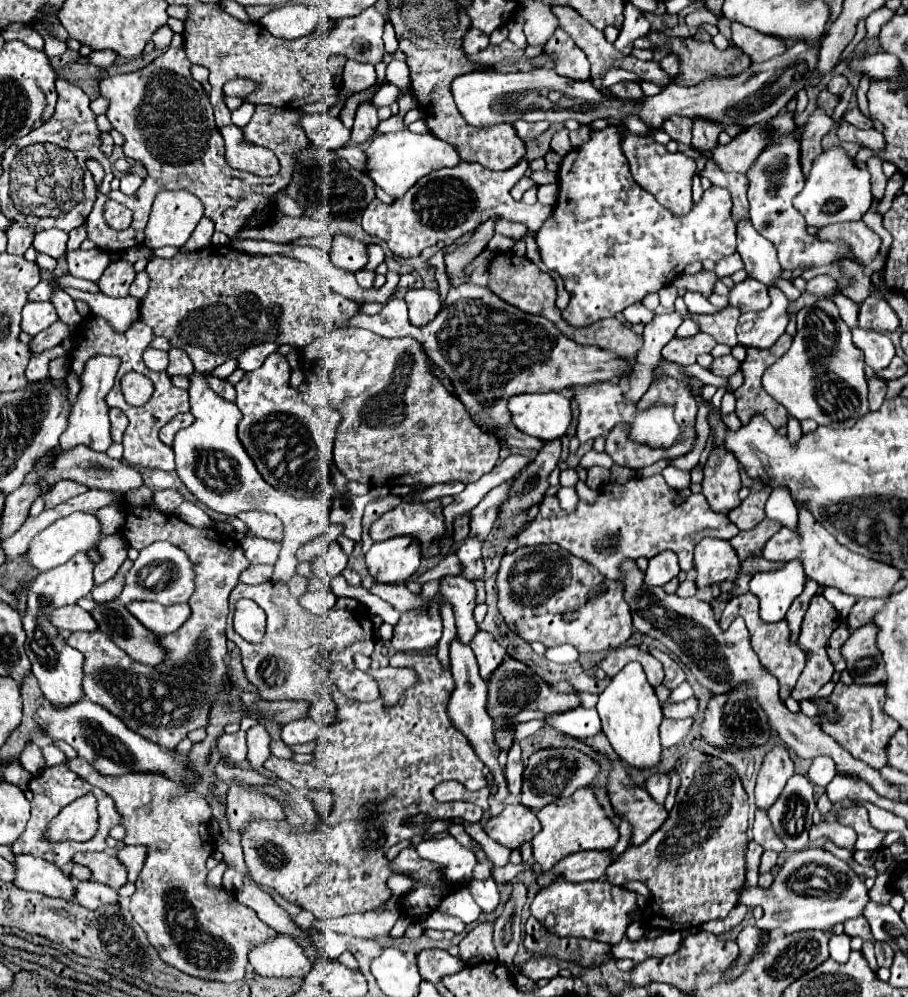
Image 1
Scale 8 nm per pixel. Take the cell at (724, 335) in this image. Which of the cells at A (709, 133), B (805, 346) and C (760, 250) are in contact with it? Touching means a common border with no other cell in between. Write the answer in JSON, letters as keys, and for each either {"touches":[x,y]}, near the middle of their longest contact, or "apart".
{"A":"apart","B":"apart","C":"apart"}

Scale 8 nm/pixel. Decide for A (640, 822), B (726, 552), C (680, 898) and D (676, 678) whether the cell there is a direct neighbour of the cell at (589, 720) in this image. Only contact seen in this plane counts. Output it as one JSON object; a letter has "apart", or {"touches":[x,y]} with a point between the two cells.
{"A":{"touches":[589,736]},"B":"apart","C":"apart","D":"apart"}

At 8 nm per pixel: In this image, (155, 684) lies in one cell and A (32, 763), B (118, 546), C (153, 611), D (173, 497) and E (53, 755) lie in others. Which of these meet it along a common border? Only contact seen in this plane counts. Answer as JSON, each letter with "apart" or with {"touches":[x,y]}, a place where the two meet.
{"A":"apart","B":{"touches":[125,539]},"C":{"touches":[181,625]},"D":{"touches":[164,513]},"E":"apart"}

